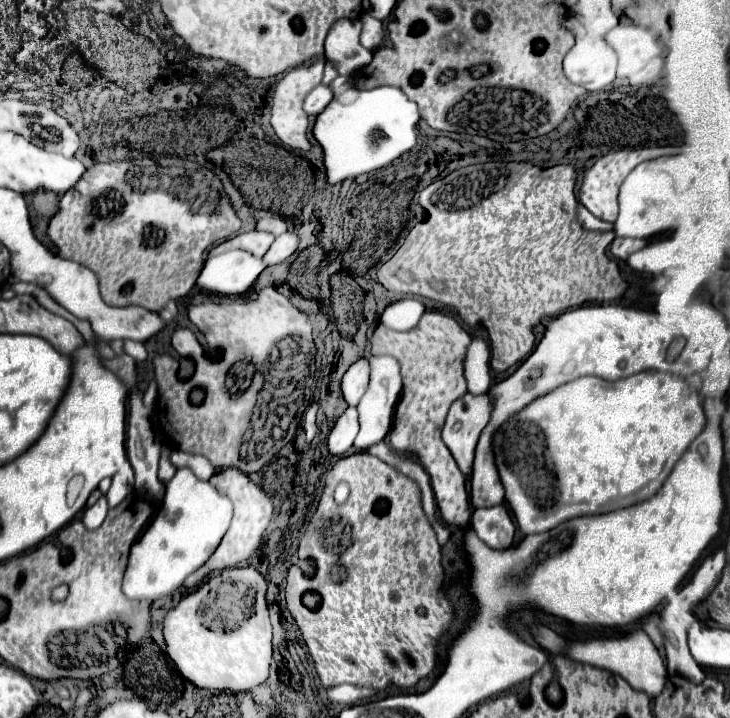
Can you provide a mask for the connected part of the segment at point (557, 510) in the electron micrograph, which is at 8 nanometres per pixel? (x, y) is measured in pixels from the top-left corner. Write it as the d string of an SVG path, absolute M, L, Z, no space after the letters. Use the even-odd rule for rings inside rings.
M646 370L618 382L582 376L532 400L522 412L510 416L510 420L494 432L494 460L506 492L504 500L518 528L524 534L546 532L570 518L614 512L654 496L690 442L706 428L702 396L700 404L698 400L688 400L688 396L700 394L690 390L684 378L656 370Z

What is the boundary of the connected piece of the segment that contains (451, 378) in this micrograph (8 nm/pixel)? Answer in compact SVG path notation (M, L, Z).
M426 312L420 324L410 332L396 332L378 324L368 340L370 354L388 354L400 362L402 368L402 396L396 406L394 430L388 434L390 446L396 452L412 452L418 462L430 474L430 484L434 490L436 506L440 518L446 525L462 526L470 522L470 500L466 492L466 478L462 476L458 464L454 462L450 450L440 438L440 430L450 404L466 394L464 378L464 358L470 346L470 334L450 316L438 312Z

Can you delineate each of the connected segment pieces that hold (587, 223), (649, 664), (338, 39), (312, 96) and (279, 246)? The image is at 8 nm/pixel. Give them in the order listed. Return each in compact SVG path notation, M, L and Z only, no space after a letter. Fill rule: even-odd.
M582 204L576 208L576 218L584 230L610 230L612 224L598 220L592 212L588 212Z
M636 630L632 634L628 634L626 638L614 638L614 640L592 640L592 642L578 642L578 644L570 644L570 648L566 650L566 656L572 660L578 660L582 664L590 664L608 672L614 672L618 676L622 676L634 690L640 690L644 694L648 694L650 698L656 698L666 682L666 666L656 650L656 646L652 644L652 640L642 632Z
M342 18L332 24L326 36L326 60L338 70L340 76L352 76L372 60L372 52L360 44L360 32L360 20Z
M320 84L320 86L316 86L316 88L306 96L306 100L304 100L304 112L310 114L310 116L316 116L316 114L320 114L320 112L328 106L330 100L332 100L332 90L330 90L330 86Z
M284 232L284 234L280 234L280 236L272 242L272 246L268 248L268 252L264 254L262 260L264 260L268 266L280 264L280 262L284 262L286 258L290 258L290 256L296 252L296 248L298 248L298 236L292 234L292 232Z

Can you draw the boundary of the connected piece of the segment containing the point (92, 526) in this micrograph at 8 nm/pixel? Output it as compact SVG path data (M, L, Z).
M102 496L94 506L86 508L82 522L86 524L86 528L88 528L88 530L96 530L96 528L104 522L106 512L108 512L108 502L106 502L106 498Z

